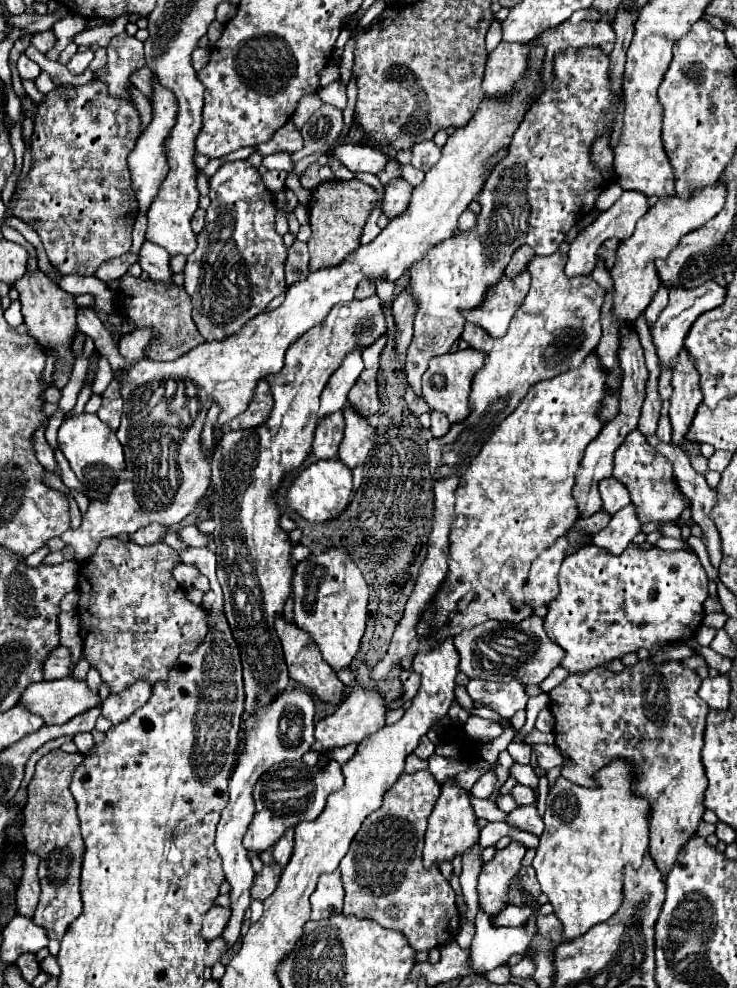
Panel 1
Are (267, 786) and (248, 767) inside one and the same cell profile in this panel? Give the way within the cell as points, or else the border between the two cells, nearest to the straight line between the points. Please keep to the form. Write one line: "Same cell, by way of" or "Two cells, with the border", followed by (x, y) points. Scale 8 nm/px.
Two cells, with the border (247, 850), (242, 843), (242, 839), (254, 816), (254, 785), (273, 766), (281, 762), (302, 758)

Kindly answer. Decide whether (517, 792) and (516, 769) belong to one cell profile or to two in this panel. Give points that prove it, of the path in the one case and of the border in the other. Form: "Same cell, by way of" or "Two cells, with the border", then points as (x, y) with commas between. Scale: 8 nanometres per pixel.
Two cells, with the border (518, 783), (521, 783), (521, 785), (526, 785), (527, 787), (531, 787), (531, 789), (535, 791), (535, 798), (537, 801)

